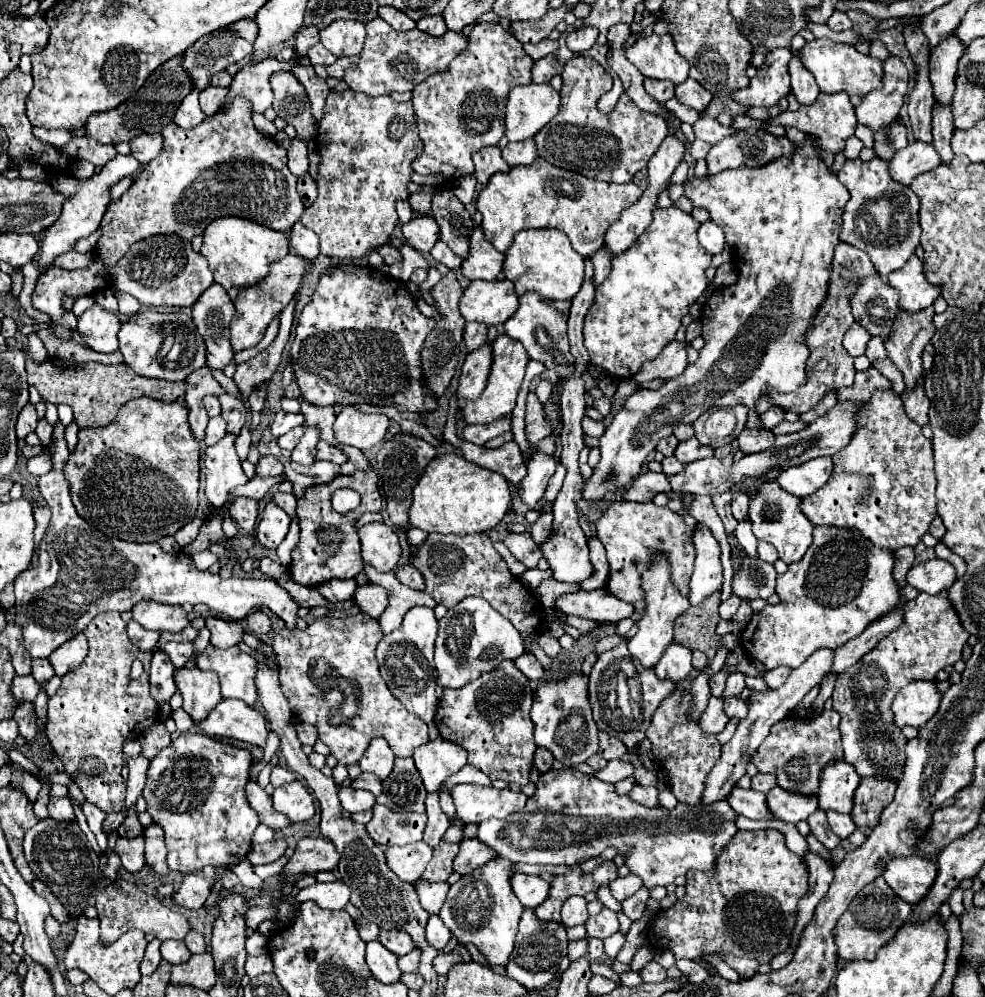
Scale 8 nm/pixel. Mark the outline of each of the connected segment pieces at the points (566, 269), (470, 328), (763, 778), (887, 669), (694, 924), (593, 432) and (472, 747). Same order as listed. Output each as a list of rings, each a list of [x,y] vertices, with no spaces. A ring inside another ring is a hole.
[[[523,229],[515,235],[503,263],[505,279],[515,285],[515,293],[535,291],[545,299],[573,299],[583,283],[583,257],[571,247],[567,235],[559,229]]]
[[[465,323],[463,339],[465,339],[465,347],[467,347],[467,351],[475,351],[477,347],[481,347],[481,345],[487,341],[487,325]]]
[[[757,773],[757,775],[751,779],[751,789],[755,789],[755,791],[767,793],[767,791],[771,791],[771,787],[775,787],[775,775]]]
[[[943,591],[943,595],[919,593],[917,599],[903,605],[903,623],[849,667],[849,671],[837,677],[833,709],[841,715],[845,761],[851,763],[861,777],[883,775],[899,779],[899,775],[903,775],[903,747],[907,739],[895,723],[891,723],[891,699],[911,681],[935,681],[941,667],[945,669],[961,659],[967,639],[969,633],[961,627],[959,617],[955,617],[947,591]]]
[[[765,829],[765,831],[737,831],[735,837],[721,849],[721,853],[717,855],[715,861],[715,869],[713,871],[687,871],[687,893],[681,901],[677,901],[671,909],[659,911],[651,923],[649,929],[649,939],[653,943],[653,947],[657,949],[657,943],[661,945],[661,949],[669,949],[675,953],[677,959],[685,957],[685,959],[701,959],[701,953],[717,953],[721,955],[721,959],[733,967],[743,979],[751,979],[757,973],[757,967],[761,963],[771,963],[771,959],[779,953],[783,953],[789,947],[789,939],[791,939],[791,927],[795,925],[795,911],[797,911],[797,901],[807,893],[807,865],[803,863],[803,859],[799,859],[795,853],[791,853],[787,849],[787,845],[783,843],[783,835],[775,829]]]
[[[585,417],[585,419],[583,419],[583,431],[585,431],[585,435],[589,435],[589,437],[601,437],[603,431],[605,431],[605,425],[603,425],[601,421],[593,421],[593,419]]]
[[[503,661],[493,671],[479,675],[459,689],[445,687],[435,711],[435,727],[443,739],[459,743],[469,753],[469,763],[479,767],[491,779],[527,785],[533,769],[535,741],[529,709],[533,689],[529,679],[513,661]]]

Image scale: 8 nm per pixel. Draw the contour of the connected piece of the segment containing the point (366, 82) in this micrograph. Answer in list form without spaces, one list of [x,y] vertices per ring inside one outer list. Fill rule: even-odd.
[[[375,17],[367,21],[367,39],[363,45],[363,51],[359,55],[357,65],[345,69],[343,81],[353,91],[363,91],[371,97],[377,95],[389,95],[393,91],[413,91],[413,87],[427,77],[431,77],[435,71],[447,69],[453,55],[465,49],[467,41],[457,31],[447,31],[443,37],[431,37],[419,29],[399,33],[391,29],[381,17]]]

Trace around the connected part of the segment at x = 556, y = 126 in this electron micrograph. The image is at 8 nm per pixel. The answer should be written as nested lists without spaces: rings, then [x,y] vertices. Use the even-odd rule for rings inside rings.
[[[577,55],[565,63],[561,89],[561,107],[555,119],[551,119],[543,131],[533,139],[537,143],[539,157],[547,163],[571,171],[579,171],[587,177],[609,181],[609,183],[629,183],[633,175],[647,167],[649,159],[655,155],[663,139],[667,137],[667,123],[659,115],[641,111],[627,93],[623,93],[609,115],[597,109],[597,101],[613,85],[611,75],[591,57]]]

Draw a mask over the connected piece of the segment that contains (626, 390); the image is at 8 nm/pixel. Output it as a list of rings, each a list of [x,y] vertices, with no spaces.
[[[629,379],[629,381],[621,381],[619,387],[617,387],[615,397],[617,397],[617,399],[627,399],[627,397],[631,397],[635,391],[637,391],[637,383],[635,383],[633,379]]]

